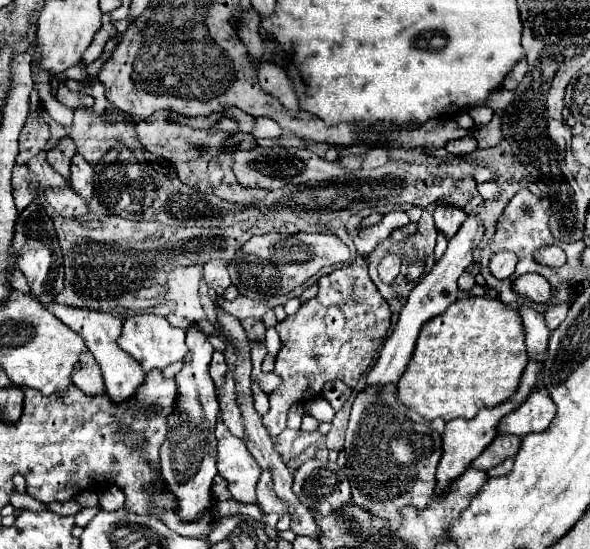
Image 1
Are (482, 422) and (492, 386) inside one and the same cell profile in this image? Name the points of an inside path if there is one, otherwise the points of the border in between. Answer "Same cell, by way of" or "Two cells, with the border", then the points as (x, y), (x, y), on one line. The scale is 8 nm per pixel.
Two cells, with the border (447, 422), (458, 418), (473, 419), (481, 409), (496, 407), (504, 403), (519, 388), (519, 381), (521, 380), (524, 368), (527, 366), (529, 357)

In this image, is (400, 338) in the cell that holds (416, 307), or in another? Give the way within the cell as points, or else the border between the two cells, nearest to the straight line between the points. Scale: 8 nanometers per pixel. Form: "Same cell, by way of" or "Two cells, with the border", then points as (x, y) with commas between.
Same cell, by way of (409, 323)

